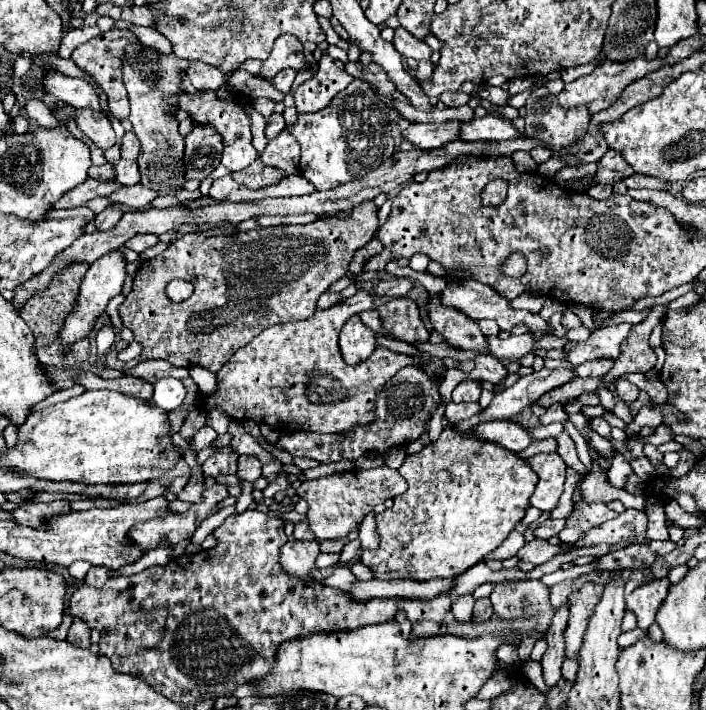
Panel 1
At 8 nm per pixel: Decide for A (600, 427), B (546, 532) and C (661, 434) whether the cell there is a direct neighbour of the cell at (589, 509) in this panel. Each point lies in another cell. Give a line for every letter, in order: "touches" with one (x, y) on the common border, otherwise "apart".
A: apart
B: touches (562, 528)
C: apart

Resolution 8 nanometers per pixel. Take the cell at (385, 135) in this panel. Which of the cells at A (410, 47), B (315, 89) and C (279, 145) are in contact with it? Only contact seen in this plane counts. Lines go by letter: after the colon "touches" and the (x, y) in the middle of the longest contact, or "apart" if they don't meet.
A: apart
B: touches (329, 103)
C: touches (299, 146)

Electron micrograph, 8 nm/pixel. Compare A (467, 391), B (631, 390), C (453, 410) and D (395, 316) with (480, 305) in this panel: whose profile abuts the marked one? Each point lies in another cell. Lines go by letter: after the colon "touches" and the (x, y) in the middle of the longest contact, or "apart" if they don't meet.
A: apart
B: apart
C: apart
D: apart

